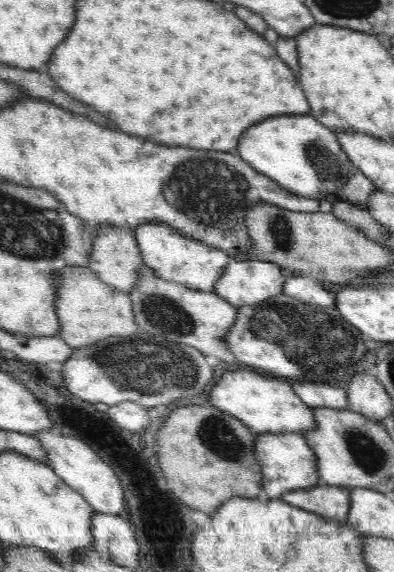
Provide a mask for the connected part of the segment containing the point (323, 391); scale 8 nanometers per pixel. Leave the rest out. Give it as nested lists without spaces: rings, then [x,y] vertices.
[[[295,384],[292,386],[299,398],[312,408],[348,410],[347,387],[329,384]]]

